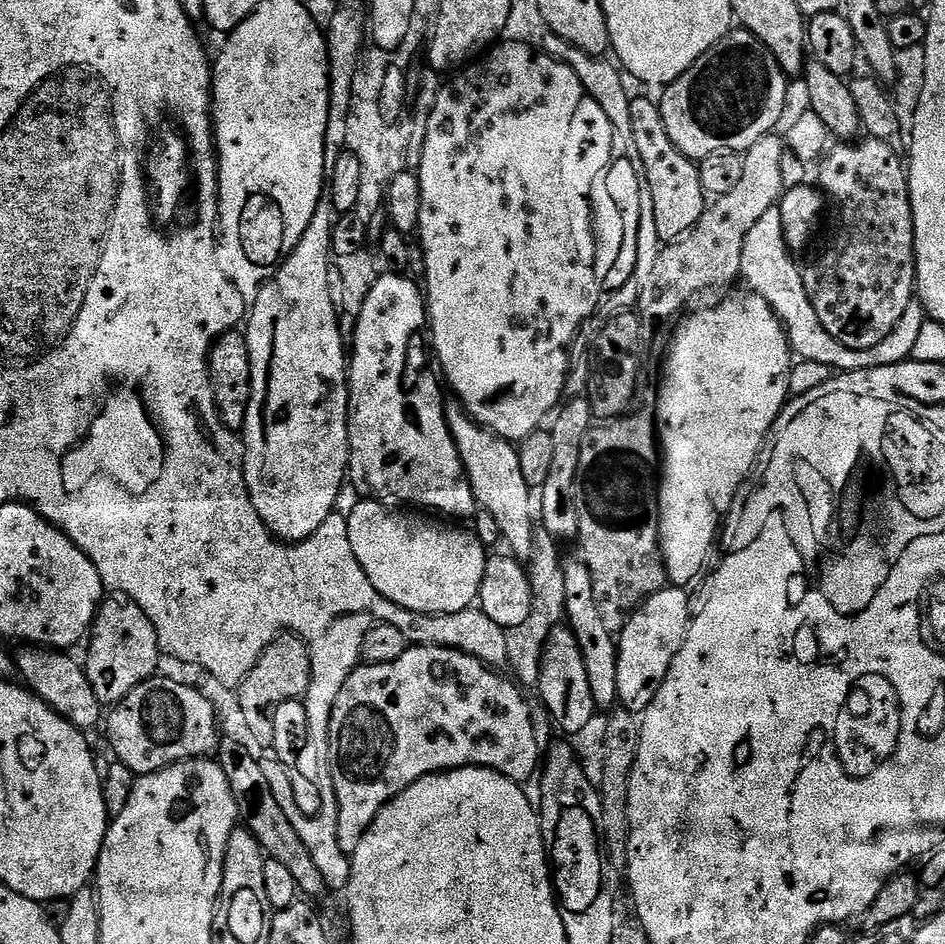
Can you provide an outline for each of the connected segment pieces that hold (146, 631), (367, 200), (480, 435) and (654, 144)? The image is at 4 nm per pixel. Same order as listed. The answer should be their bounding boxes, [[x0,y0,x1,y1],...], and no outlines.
[[82,598,162,706],[346,44,442,223],[446,403,534,558],[630,95,706,242]]

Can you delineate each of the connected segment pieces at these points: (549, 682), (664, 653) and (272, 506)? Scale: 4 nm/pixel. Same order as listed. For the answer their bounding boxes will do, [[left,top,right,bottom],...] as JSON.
[[538,626,598,736],[618,586,693,714],[242,190,349,542]]

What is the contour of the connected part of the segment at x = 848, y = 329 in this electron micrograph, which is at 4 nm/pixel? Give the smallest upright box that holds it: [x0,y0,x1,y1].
[803,138,917,350]

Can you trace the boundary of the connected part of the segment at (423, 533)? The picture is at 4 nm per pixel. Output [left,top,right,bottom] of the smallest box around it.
[346,498,489,616]

